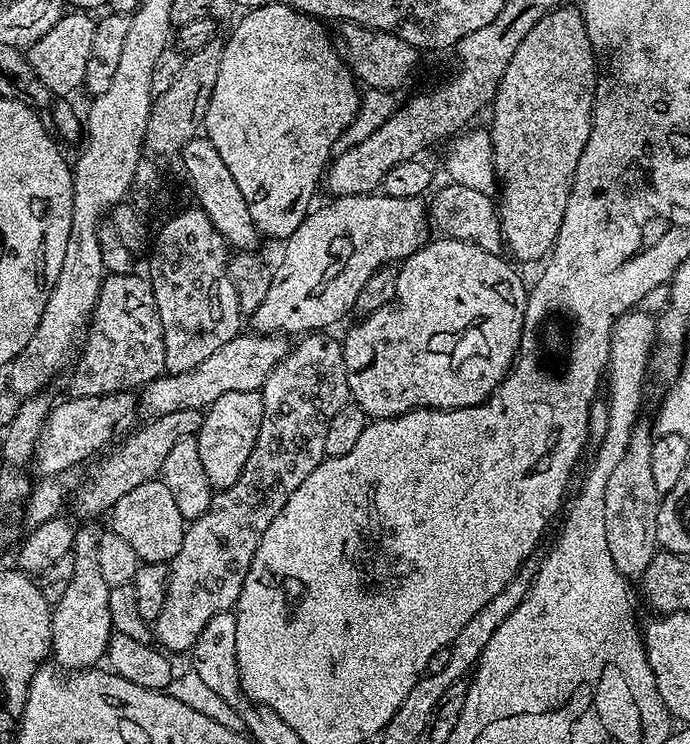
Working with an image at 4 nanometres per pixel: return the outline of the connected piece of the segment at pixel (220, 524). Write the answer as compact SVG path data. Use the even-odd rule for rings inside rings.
M320 330L305 335L299 341L301 344L297 348L295 345L284 360L278 362L270 378L266 378L260 392L264 409L258 442L254 442L254 450L250 450L250 458L246 458L246 466L242 466L238 482L229 488L219 489L208 509L185 527L182 550L178 550L170 562L166 602L162 605L162 614L158 614L154 622L155 643L165 653L191 653L198 642L198 634L202 634L202 626L206 626L214 614L235 609L250 570L250 562L254 562L254 550L258 550L258 542L262 542L266 526L278 518L290 494L294 494L294 490L298 490L298 486L302 486L302 482L306 482L306 478L310 478L312 471L326 458L326 430L330 427L330 418L334 418L334 414L338 414L338 410L342 410L342 406L350 400L346 386L344 345L337 337L335 340L328 335L332 334Z

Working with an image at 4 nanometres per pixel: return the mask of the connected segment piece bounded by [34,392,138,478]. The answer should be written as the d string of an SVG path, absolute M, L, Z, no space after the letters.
M115 392L105 396L95 396L94 398L64 398L60 405L53 407L48 413L48 421L44 423L44 432L38 441L38 451L34 457L34 464L40 467L40 476L47 478L50 476L60 476L67 468L72 468L75 464L80 464L83 460L91 461L93 457L101 451L103 444L113 443L112 435L138 412L138 400L132 392Z

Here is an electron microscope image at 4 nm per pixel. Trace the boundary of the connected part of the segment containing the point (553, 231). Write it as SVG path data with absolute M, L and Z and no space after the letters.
M557 6L534 25L534 30L530 30L526 38L522 38L522 46L514 50L514 58L510 58L510 66L506 66L506 74L496 87L496 97L490 105L490 131L496 166L503 187L504 184L508 187L498 196L500 229L504 232L507 251L512 251L520 260L543 261L556 244L558 230L566 214L566 202L570 202L578 158L582 158L586 138L590 138L597 79L598 61L586 34L583 14L576 6Z

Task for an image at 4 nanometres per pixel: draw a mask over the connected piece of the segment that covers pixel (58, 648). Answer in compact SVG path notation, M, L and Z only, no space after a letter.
M84 522L76 529L70 553L74 558L74 575L52 610L50 656L53 661L57 660L55 663L61 669L68 668L69 673L99 665L105 659L108 640L114 633L110 622L110 585L106 578L102 578L102 570L98 567L98 538L101 529L92 524L95 523Z

